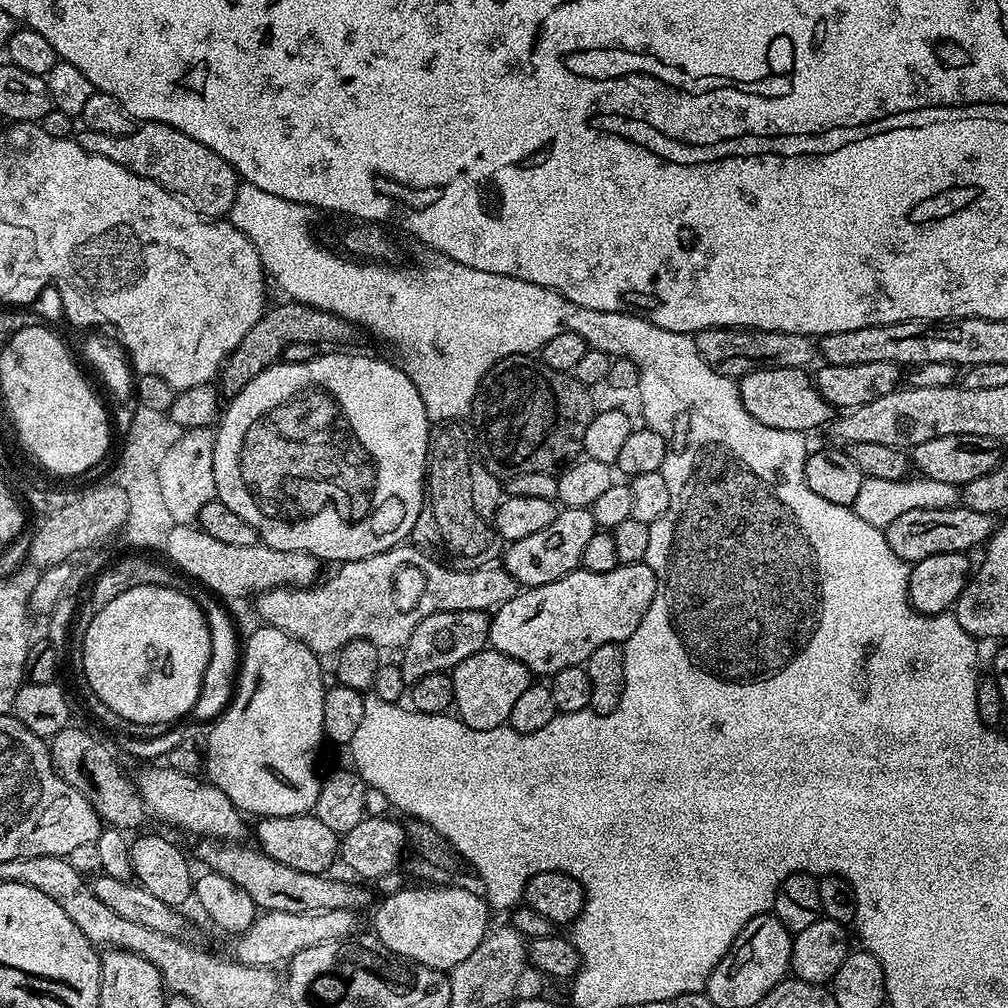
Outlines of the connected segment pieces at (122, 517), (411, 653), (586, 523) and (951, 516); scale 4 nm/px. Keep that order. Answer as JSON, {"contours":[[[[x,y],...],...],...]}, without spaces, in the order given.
{"contours":[[[[116,482],[100,484],[89,492],[75,497],[71,504],[62,507],[60,515],[48,521],[42,530],[32,532],[32,545],[28,551],[27,563],[33,564],[36,570],[60,564],[72,558],[75,552],[84,552],[94,544],[108,540],[112,535],[119,533],[127,522],[130,502],[127,495]]],[[[458,610],[457,612],[435,612],[430,618],[422,618],[418,626],[414,626],[414,634],[405,642],[399,653],[398,663],[405,685],[411,686],[426,674],[448,672],[458,662],[470,658],[470,654],[478,654],[489,647],[488,612],[478,610]]],[[[561,507],[546,530],[511,541],[503,549],[502,567],[516,579],[517,585],[524,588],[537,588],[546,582],[554,582],[580,568],[582,553],[597,530],[591,508]]],[[[963,506],[946,510],[910,510],[907,514],[894,518],[894,522],[890,522],[890,526],[886,526],[882,531],[886,542],[890,542],[890,550],[894,550],[898,558],[913,566],[931,555],[951,552],[968,554],[971,553],[971,548],[979,549],[992,535],[994,520],[989,513]]]]}

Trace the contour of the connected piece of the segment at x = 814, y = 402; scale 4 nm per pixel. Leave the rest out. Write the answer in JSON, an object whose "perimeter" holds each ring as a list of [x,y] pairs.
{"perimeter":[[[756,368],[753,372],[747,372],[746,375],[739,377],[738,383],[742,406],[746,406],[746,410],[750,410],[754,418],[758,418],[758,422],[774,426],[774,430],[794,430],[808,434],[811,433],[811,428],[823,429],[833,419],[832,405],[826,402],[826,398],[822,398],[813,377],[803,368]]]}

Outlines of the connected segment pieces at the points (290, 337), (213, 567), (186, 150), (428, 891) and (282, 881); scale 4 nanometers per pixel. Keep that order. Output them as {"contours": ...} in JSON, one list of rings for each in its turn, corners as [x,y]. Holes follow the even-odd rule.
{"contours":[[[[283,302],[269,307],[250,326],[250,331],[242,338],[235,350],[228,355],[223,367],[218,373],[218,388],[225,399],[232,399],[245,388],[262,370],[266,370],[271,364],[277,363],[283,357],[284,351],[294,342],[306,342],[317,346],[352,346],[359,336],[361,329],[350,323],[346,318],[338,314],[330,314],[328,310],[318,310],[314,306],[297,304],[295,302]]],[[[192,524],[169,528],[162,548],[186,575],[193,576],[212,591],[209,593],[225,601],[236,600],[239,596],[252,598],[272,588],[306,588],[317,583],[321,575],[321,561],[305,552],[274,550],[263,542],[254,546],[230,546],[227,542],[218,542],[218,538],[210,538],[210,534]]],[[[144,122],[125,136],[111,136],[80,130],[75,133],[74,139],[82,146],[82,150],[90,154],[98,154],[102,158],[110,158],[110,162],[118,162],[118,166],[126,166],[126,170],[142,178],[150,178],[155,184],[160,184],[166,191],[172,192],[191,204],[201,216],[227,217],[229,210],[234,206],[234,198],[242,183],[236,169],[231,168],[218,154],[214,154],[214,150],[202,146],[202,142],[194,142],[194,138],[182,134],[182,130],[174,130],[174,126],[169,124]]],[[[424,884],[421,888],[405,886],[397,893],[385,895],[380,900],[381,904],[375,905],[377,908],[374,935],[391,952],[416,964],[441,970],[454,969],[458,962],[466,962],[466,958],[470,958],[470,954],[478,950],[478,946],[490,931],[488,925],[490,909],[487,899],[479,891],[476,892],[471,892],[468,888],[451,888],[448,884]]],[[[200,838],[195,841],[196,856],[209,872],[217,872],[223,878],[236,882],[250,898],[257,909],[265,912],[285,912],[286,914],[306,914],[322,910],[350,910],[356,912],[368,903],[373,903],[374,892],[371,887],[360,882],[335,880],[332,874],[315,876],[302,870],[290,870],[290,866],[282,866],[282,862],[274,862],[259,847],[243,848],[240,842],[221,842]],[[356,883],[356,884],[351,884]],[[372,900],[372,901],[371,901]]]]}

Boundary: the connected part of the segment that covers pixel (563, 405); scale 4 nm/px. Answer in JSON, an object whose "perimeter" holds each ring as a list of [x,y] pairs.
{"perimeter":[[[531,355],[507,356],[498,361],[482,378],[476,398],[470,404],[470,420],[480,431],[478,448],[488,471],[497,478],[535,472],[555,473],[561,466],[577,459],[584,450],[586,426],[590,426],[594,415],[592,396],[588,392],[591,392],[589,385],[578,382],[575,375],[550,370],[550,366],[541,364]]]}

